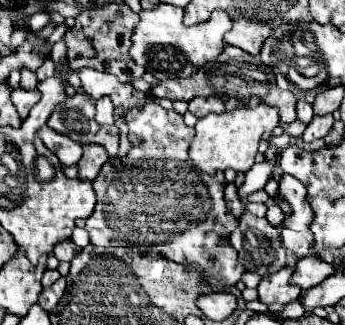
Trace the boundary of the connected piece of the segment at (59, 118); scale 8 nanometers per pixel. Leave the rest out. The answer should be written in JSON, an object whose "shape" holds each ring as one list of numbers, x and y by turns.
{"shape":[[87,94,65,96,61,104,55,106,49,122,57,134,63,134,79,144,99,144,113,158,119,148,117,126,101,126,95,122,95,102]]}

